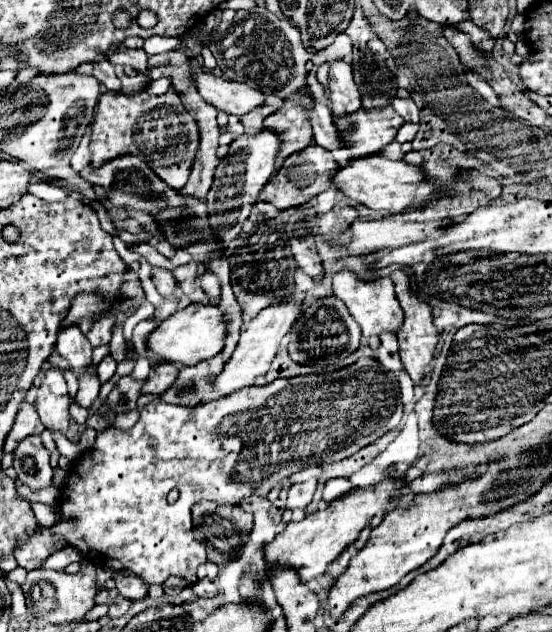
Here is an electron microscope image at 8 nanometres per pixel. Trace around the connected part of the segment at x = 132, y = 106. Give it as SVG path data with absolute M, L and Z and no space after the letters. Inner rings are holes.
M106 91L100 97L100 115L96 115L98 119L92 125L92 135L94 135L94 143L90 143L90 149L92 149L90 165L92 167L100 167L102 163L106 163L110 159L116 159L120 155L130 155L130 151L134 151L134 127L140 127L138 117L142 113L150 111L148 101L150 101L150 95L146 91L136 93L136 95Z

